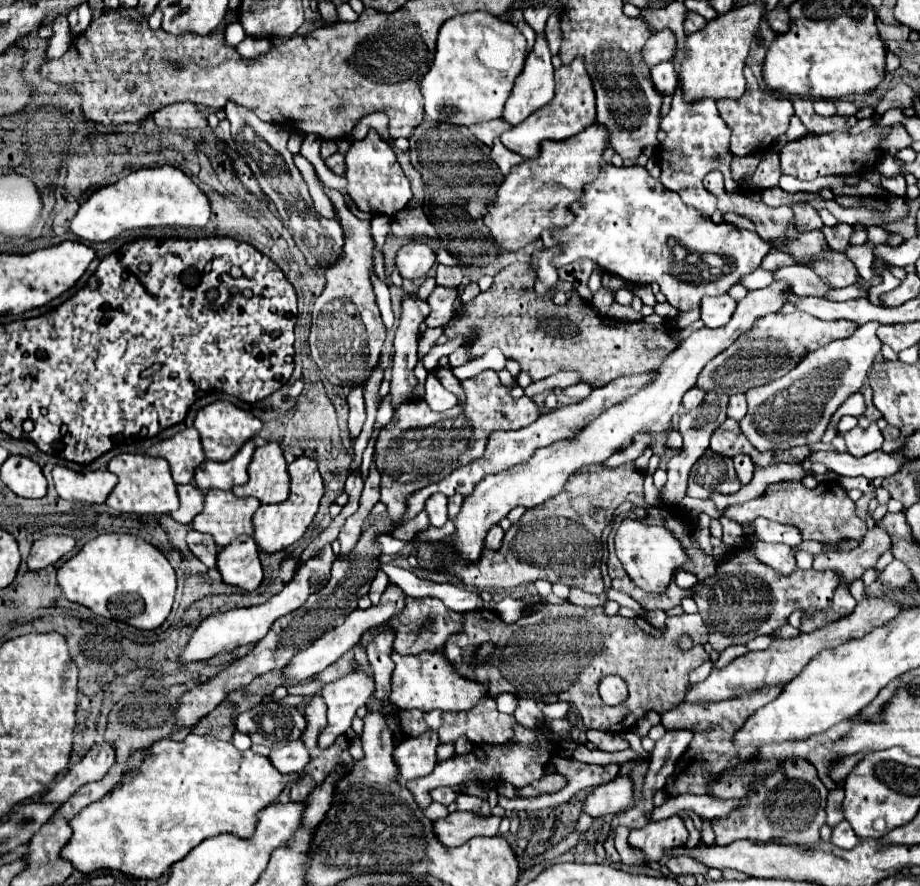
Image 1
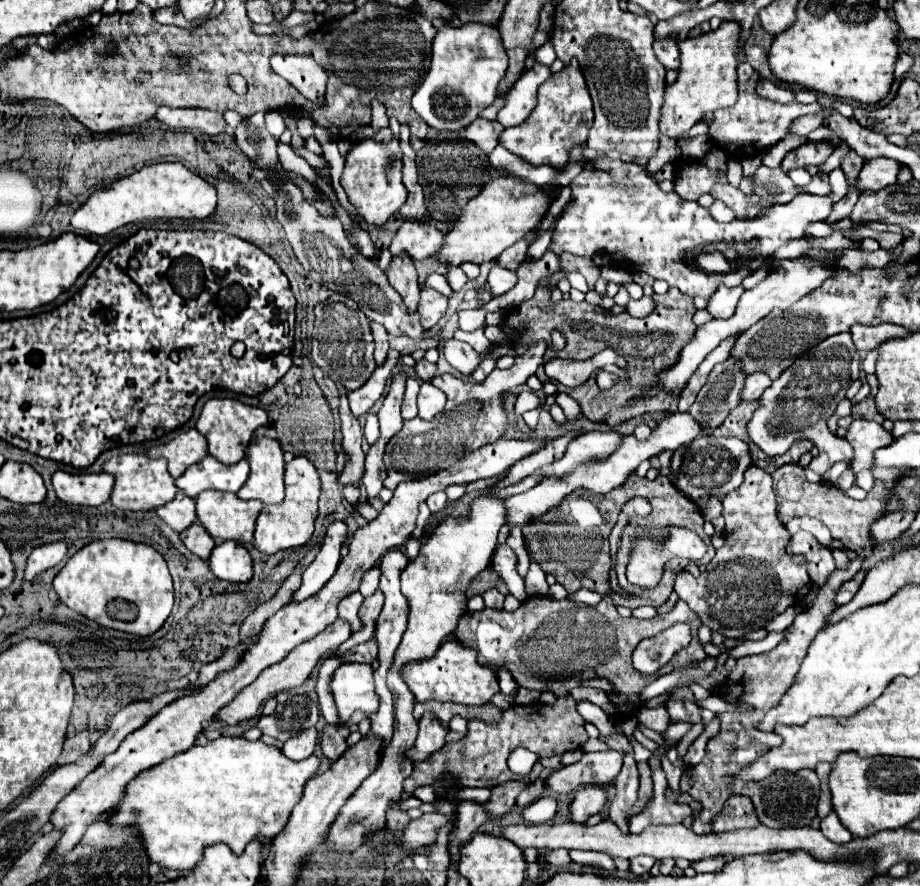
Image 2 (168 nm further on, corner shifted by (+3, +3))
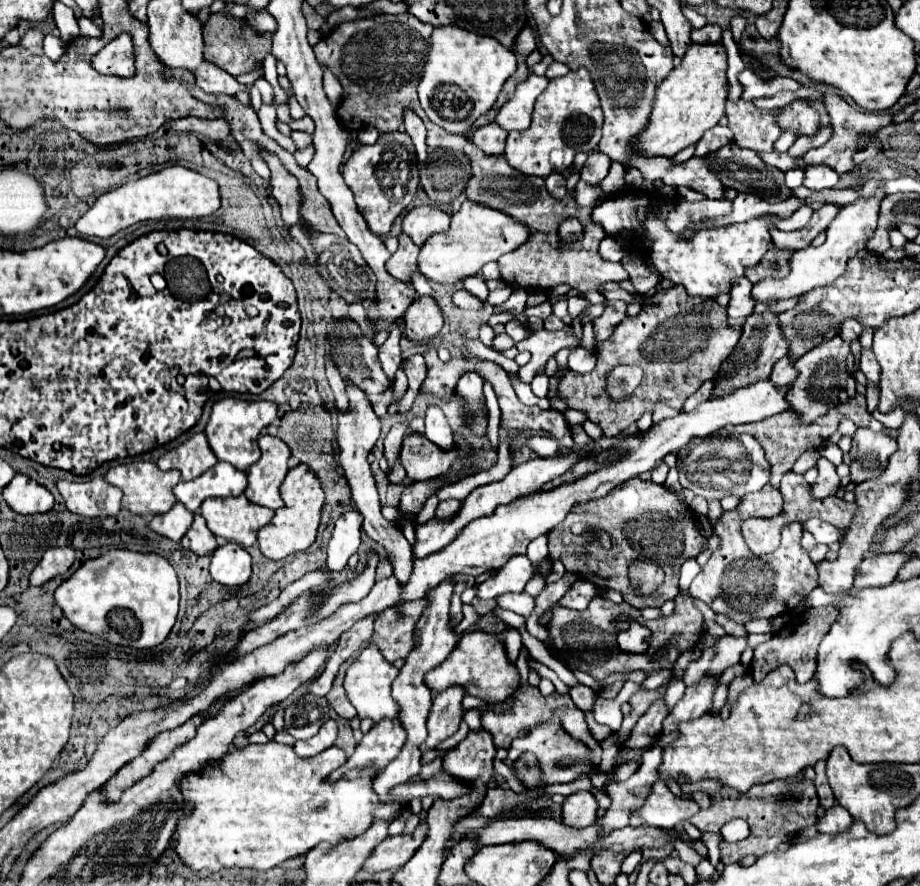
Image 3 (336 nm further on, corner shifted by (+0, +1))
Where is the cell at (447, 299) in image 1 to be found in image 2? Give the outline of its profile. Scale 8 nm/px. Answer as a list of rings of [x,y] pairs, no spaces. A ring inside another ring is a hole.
[[[424,288],[422,290],[422,298],[420,298],[420,306],[418,306],[418,314],[422,320],[422,326],[426,330],[430,330],[446,312],[448,308],[448,298],[442,296],[440,292],[432,290],[432,288]]]

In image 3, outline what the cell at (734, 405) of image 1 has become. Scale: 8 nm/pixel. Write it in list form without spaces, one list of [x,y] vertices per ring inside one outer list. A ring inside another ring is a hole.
[[[791,356],[781,358],[781,362],[777,362],[773,366],[773,372],[769,376],[769,380],[775,382],[777,386],[783,386],[787,382],[793,382],[795,378],[797,378],[797,368],[795,368],[795,358],[791,358]]]

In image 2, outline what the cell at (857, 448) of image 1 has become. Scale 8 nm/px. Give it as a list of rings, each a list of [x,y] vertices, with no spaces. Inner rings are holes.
[[[854,420],[850,424],[848,432],[846,432],[846,440],[854,448],[852,470],[860,472],[860,470],[872,466],[874,450],[890,444],[894,438],[892,438],[892,434],[888,430],[884,430],[874,420]]]

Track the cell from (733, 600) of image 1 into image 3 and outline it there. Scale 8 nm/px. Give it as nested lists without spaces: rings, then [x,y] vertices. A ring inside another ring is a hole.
[[[771,484],[763,486],[759,492],[745,494],[735,510],[723,512],[719,522],[713,526],[715,536],[721,540],[719,548],[711,554],[709,562],[703,566],[703,570],[695,576],[691,582],[689,594],[693,598],[699,598],[707,602],[713,612],[725,614],[727,618],[745,624],[749,620],[757,618],[775,618],[791,608],[791,602],[797,604],[809,596],[809,592],[817,586],[817,570],[811,562],[809,554],[801,548],[801,522],[791,522],[783,528],[781,546],[767,556],[753,556],[749,548],[743,542],[741,536],[741,522],[751,516],[775,516],[781,512],[781,492],[773,488]]]

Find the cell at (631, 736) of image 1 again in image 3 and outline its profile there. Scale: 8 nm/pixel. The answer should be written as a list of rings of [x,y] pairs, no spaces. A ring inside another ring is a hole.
[[[657,780],[651,786],[647,802],[639,808],[641,818],[647,826],[657,828],[677,828],[681,820],[689,818],[691,802],[675,796],[665,782]]]

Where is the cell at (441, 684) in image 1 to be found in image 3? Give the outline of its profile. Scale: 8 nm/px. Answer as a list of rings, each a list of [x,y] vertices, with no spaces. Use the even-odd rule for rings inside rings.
[[[481,630],[463,634],[463,638],[453,648],[449,658],[443,664],[439,664],[435,670],[431,670],[425,680],[433,692],[441,692],[459,684],[467,690],[467,694],[483,698],[489,704],[507,700],[513,694],[513,690],[517,690],[521,684],[519,670],[509,662],[505,654],[505,642],[499,640],[497,634],[489,634]]]

